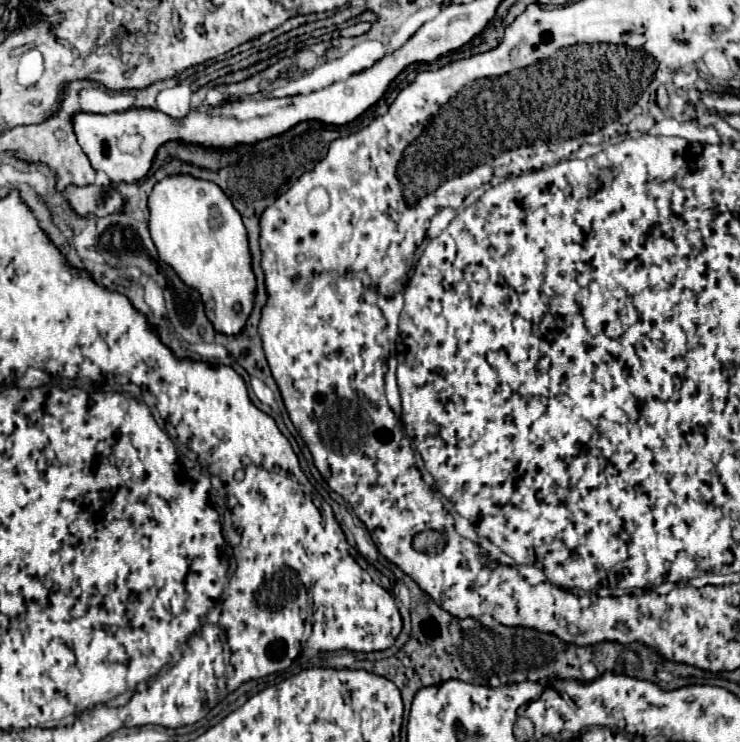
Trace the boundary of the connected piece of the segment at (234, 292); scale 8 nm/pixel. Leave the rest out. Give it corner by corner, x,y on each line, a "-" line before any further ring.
173,175
153,187
149,211
149,231
159,259
173,267
187,287
199,291
215,331
221,335
241,335
255,305
257,277
253,273
247,231
227,195
211,181

